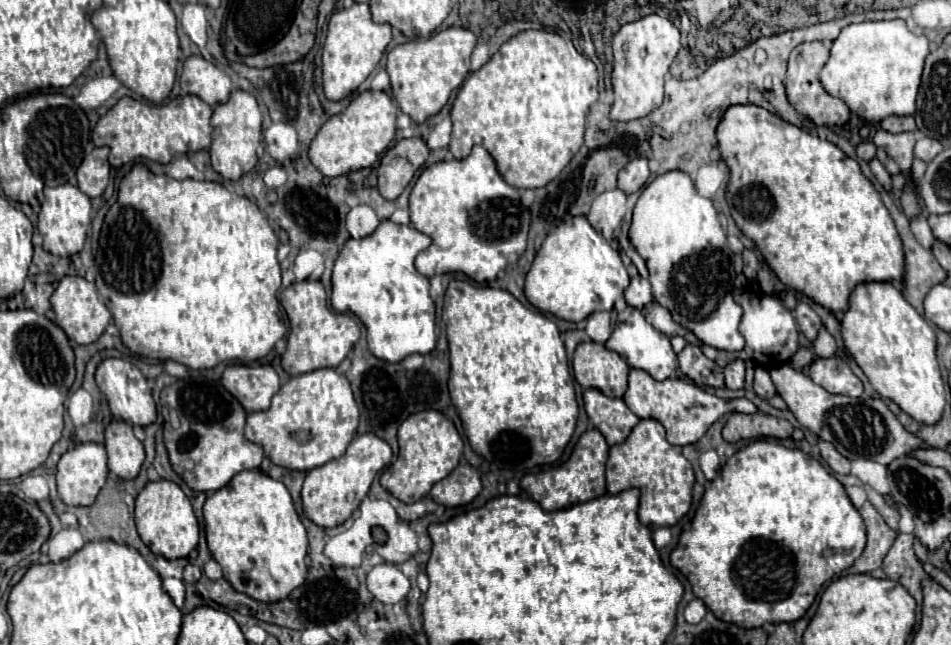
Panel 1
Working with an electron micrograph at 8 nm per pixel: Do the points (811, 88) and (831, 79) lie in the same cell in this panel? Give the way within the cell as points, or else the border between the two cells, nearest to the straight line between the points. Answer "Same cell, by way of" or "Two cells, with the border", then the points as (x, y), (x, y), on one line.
Two cells, with the border (830, 44), (830, 55), (820, 72), (819, 79), (824, 90), (830, 96), (840, 98), (840, 100), (846, 103), (851, 115)

